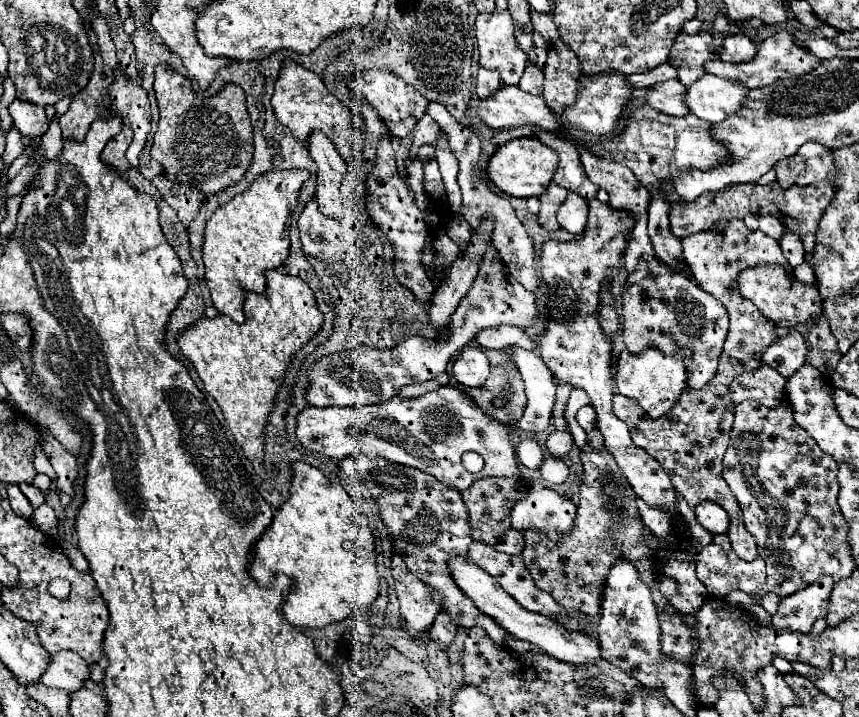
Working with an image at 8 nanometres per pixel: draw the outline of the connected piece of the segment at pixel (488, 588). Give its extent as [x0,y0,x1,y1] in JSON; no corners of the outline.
[448,556,600,664]

